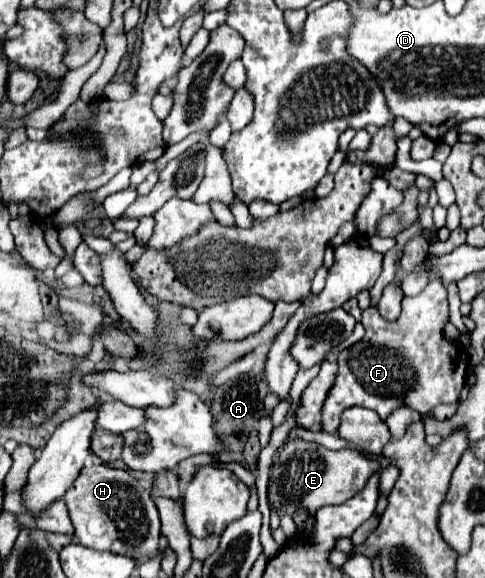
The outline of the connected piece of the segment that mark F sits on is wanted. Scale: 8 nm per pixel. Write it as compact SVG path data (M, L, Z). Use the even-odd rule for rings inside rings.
M431 280L425 286L425 290L419 292L417 296L405 296L403 312L401 312L399 320L395 320L395 322L385 320L371 306L367 310L363 310L361 324L365 326L365 336L361 342L339 352L337 378L323 404L323 432L335 434L339 428L339 422L341 422L341 412L351 406L363 406L363 408L375 410L383 420L387 420L391 410L395 410L401 404L407 404L407 406L415 408L417 412L425 414L431 408L435 408L437 404L457 402L461 388L465 386L469 360L465 364L465 352L463 352L461 344L453 344L443 338L443 326L447 324L447 320L449 320L447 288L437 280Z

